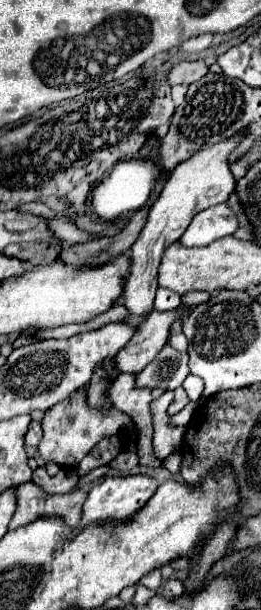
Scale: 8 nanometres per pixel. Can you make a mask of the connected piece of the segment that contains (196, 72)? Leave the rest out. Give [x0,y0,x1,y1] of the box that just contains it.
[169,60,209,84]

